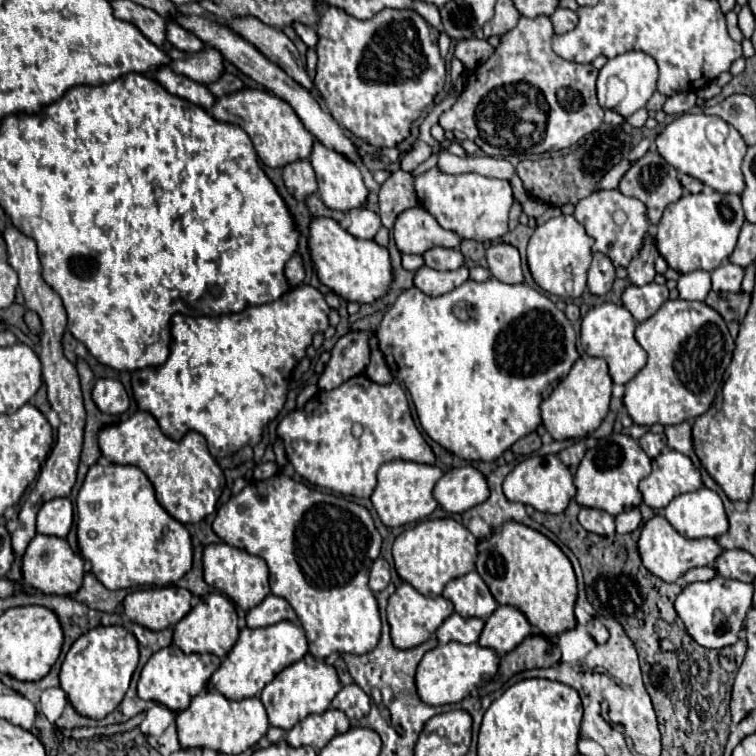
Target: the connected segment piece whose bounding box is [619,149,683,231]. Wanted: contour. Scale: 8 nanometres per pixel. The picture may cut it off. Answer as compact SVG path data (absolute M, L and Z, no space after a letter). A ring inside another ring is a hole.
M651 149L641 159L637 159L633 163L633 167L629 167L629 171L623 175L623 179L619 183L619 191L627 197L635 197L645 203L649 221L651 221L651 231L655 231L655 227L663 215L663 209L683 195L683 187L677 179L677 171L659 153L655 153Z

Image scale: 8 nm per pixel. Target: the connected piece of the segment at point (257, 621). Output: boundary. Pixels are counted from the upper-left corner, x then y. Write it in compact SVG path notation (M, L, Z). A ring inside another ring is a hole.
M267 595L257 607L253 607L247 613L247 627L267 627L279 621L297 621L295 611L289 607L289 603L277 595Z

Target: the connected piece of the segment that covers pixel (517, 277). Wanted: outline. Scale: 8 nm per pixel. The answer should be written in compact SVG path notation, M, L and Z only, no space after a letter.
M507 243L491 245L487 249L487 267L491 275L503 283L509 283L509 285L523 283L521 257L513 245L507 245Z

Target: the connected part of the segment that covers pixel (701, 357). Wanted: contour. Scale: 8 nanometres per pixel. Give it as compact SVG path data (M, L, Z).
M669 299L653 317L637 325L635 339L647 351L649 359L647 359L647 365L625 385L623 405L627 407L631 419L637 425L651 427L655 423L677 425L683 421L693 421L695 417L703 415L711 407L717 395L717 389L721 387L723 373L729 367L731 353L735 349L733 337L729 335L723 317L699 301L685 301L685 299L671 301Z

